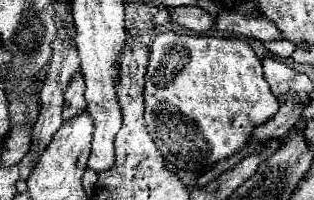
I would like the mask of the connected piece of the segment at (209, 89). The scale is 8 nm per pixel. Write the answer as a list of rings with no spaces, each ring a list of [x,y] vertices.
[[[176,32],[160,34],[152,42],[144,102],[144,120],[150,138],[162,152],[166,168],[182,174],[182,180],[184,176],[192,176],[192,172],[196,174],[202,168],[208,168],[210,164],[214,164],[214,160],[220,162],[242,150],[248,144],[252,130],[278,112],[278,100],[272,96],[272,90],[264,80],[262,64],[244,40],[186,36]]]

